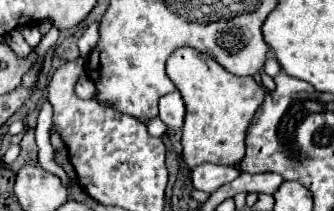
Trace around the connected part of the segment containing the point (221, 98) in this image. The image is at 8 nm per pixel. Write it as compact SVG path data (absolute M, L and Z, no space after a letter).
M190 46L178 48L166 62L166 74L182 94L186 104L186 118L182 128L182 158L194 168L202 162L234 164L244 156L246 128L262 104L266 90L254 78L240 78L224 70L212 56Z

